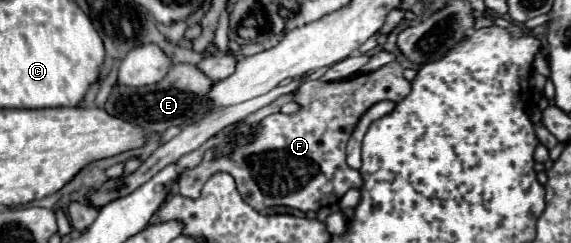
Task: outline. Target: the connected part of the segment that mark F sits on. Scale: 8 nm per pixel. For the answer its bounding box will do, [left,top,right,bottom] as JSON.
[178,62,410,212]

